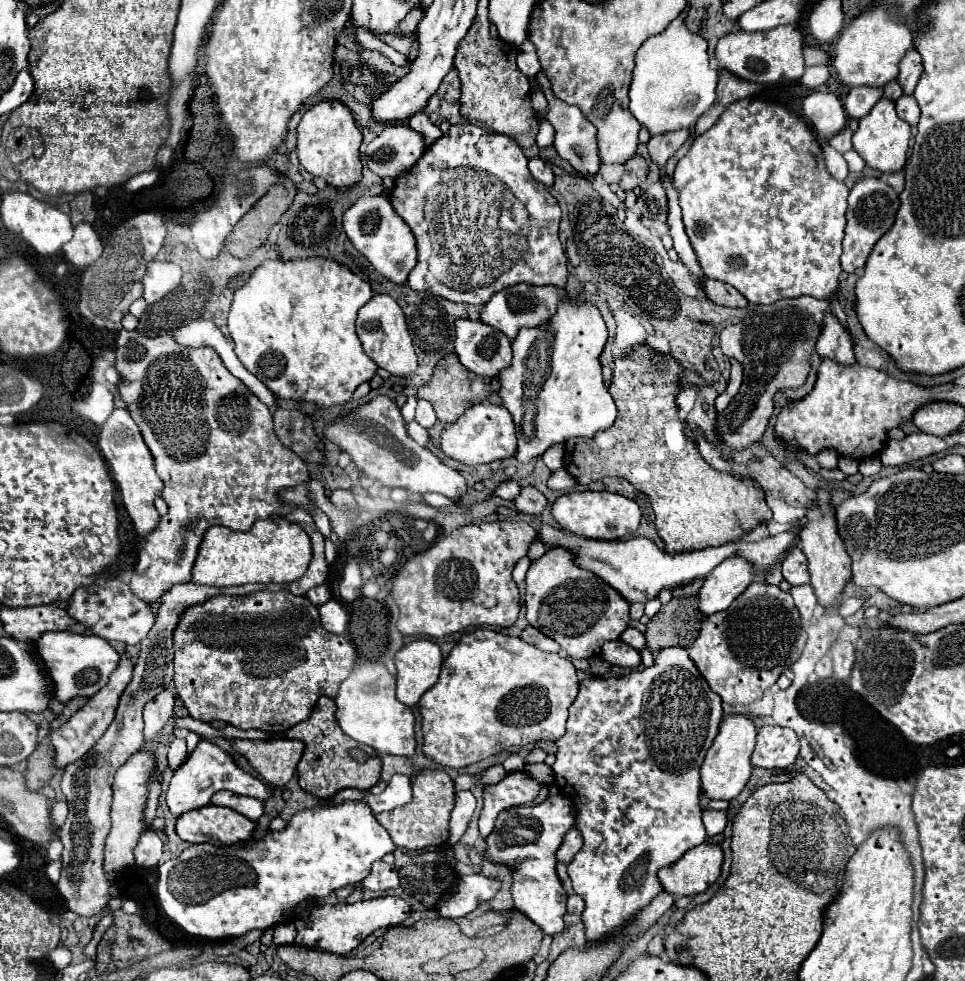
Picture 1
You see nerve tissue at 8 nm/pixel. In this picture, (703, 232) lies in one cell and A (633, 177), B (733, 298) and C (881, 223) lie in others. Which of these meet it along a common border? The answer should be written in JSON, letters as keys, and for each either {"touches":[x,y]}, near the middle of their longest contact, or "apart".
{"A":"apart","B":{"touches":[733,287]},"C":{"touches":[844,230]}}

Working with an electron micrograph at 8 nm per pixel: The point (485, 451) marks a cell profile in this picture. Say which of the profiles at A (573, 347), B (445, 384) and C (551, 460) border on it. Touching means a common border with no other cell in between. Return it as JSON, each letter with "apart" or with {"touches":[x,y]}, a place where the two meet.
{"A":{"touches":[514,426]},"B":{"touches":[465,412]},"C":"apart"}

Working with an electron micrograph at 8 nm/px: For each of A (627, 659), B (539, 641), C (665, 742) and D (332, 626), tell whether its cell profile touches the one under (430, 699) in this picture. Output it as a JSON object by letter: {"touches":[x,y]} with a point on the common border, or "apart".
{"A":"apart","B":{"touches":[538,647]},"C":{"touches":[573,701]},"D":"apart"}

